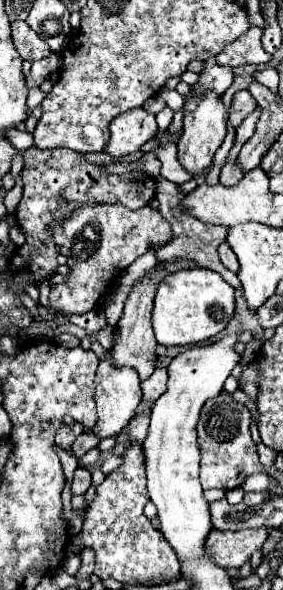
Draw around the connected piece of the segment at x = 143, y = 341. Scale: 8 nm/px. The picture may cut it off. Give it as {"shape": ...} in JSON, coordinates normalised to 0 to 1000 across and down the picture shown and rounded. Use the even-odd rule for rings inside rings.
{"shape":[[[544,456],[530,466],[516,466],[502,476],[488,476],[445,514],[438,514],[438,531],[417,544],[417,551],[403,554],[403,568],[410,568],[410,581],[389,592],[396,602],[396,619],[403,622],[466,622],[481,625],[481,632],[495,636],[495,646],[516,646],[523,636],[544,632],[551,625],[551,575],[544,575],[544,561],[537,561],[537,547],[530,547],[530,531],[537,531],[537,510],[544,510],[544,493],[551,483],[565,480],[565,473],[587,463],[558,463],[558,456]]]}

